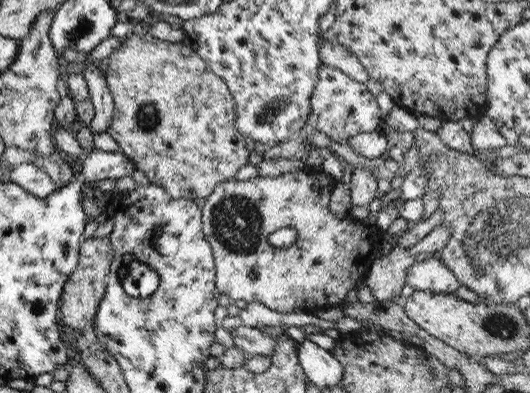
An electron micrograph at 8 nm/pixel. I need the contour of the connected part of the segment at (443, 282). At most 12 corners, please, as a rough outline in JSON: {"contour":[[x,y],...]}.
{"contour":[[431,255],[406,269],[414,291],[451,294],[454,273]]}

